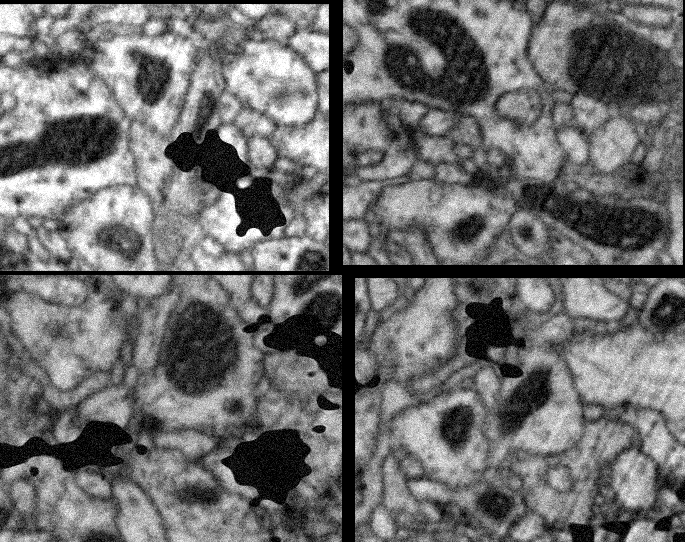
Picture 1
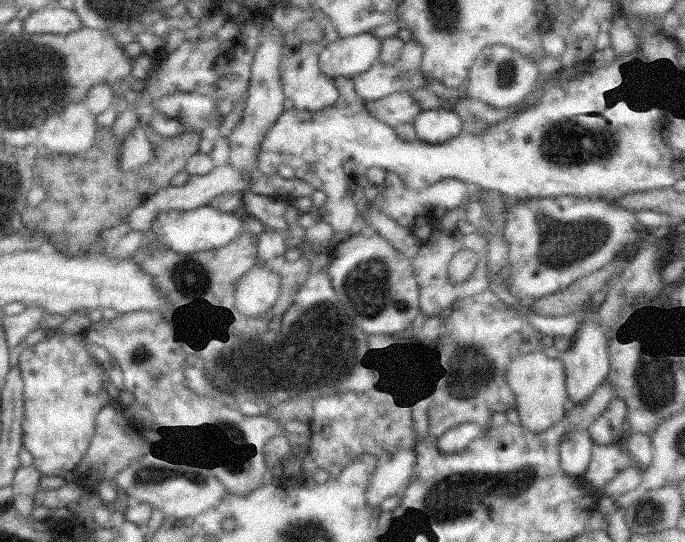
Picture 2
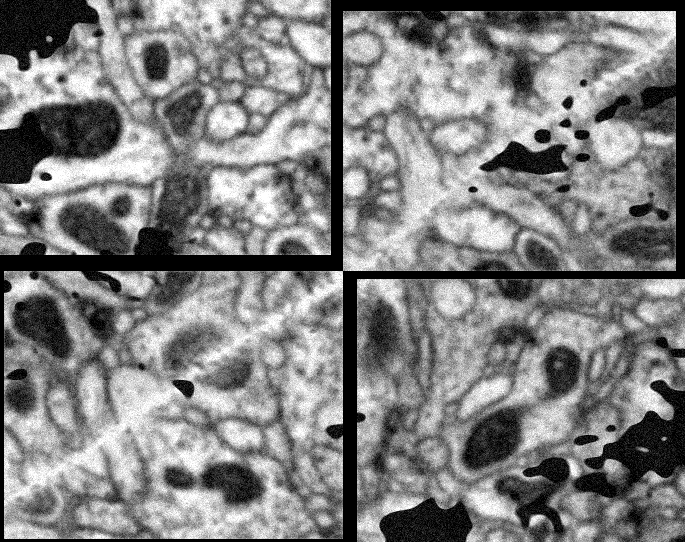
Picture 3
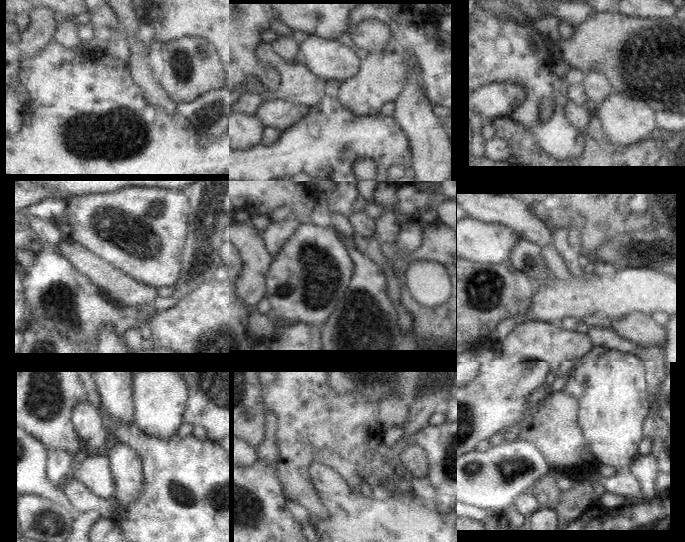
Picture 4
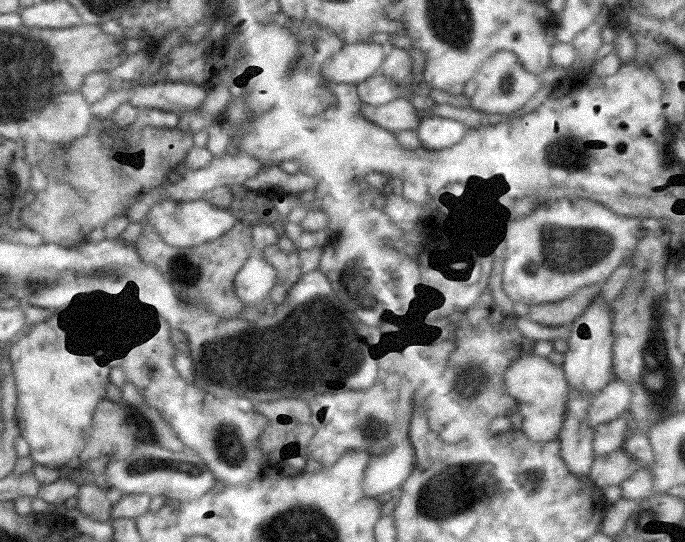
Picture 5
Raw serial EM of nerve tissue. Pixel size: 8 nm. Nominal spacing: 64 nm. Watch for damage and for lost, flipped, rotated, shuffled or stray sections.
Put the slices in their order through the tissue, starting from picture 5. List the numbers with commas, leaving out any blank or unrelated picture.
5, 2, 4, 3, 1

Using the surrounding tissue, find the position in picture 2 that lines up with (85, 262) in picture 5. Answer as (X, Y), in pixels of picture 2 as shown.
(89, 269)

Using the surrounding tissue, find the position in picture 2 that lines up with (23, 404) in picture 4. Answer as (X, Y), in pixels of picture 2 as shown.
(677, 394)

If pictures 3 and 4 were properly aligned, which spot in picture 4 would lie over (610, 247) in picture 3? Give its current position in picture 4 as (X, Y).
(601, 255)

